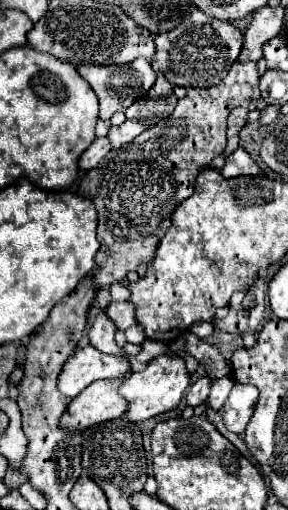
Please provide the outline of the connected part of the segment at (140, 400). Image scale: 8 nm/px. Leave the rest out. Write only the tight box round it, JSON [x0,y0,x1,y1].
[119,355,189,421]

